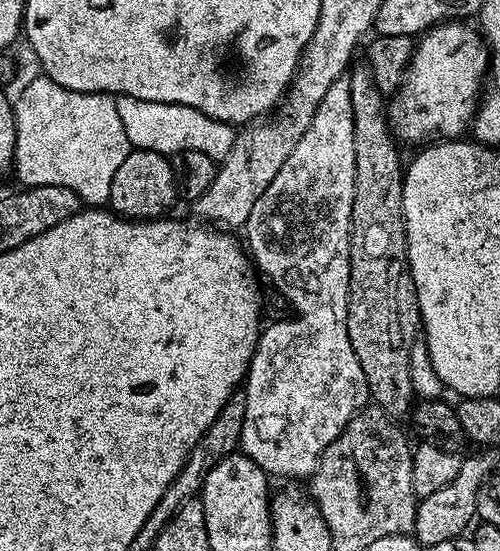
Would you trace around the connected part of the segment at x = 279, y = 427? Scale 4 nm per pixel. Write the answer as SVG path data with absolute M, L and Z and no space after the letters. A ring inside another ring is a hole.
M342 77L323 93L323 101L319 101L311 125L307 125L303 137L299 137L287 161L283 161L283 169L279 169L271 185L263 189L263 197L255 201L251 217L247 217L243 228L244 242L256 270L264 278L266 275L274 289L289 299L290 305L297 310L294 319L281 319L262 330L243 384L247 414L243 416L239 447L270 477L312 476L331 441L339 438L354 415L370 402L363 365L359 365L359 357L355 357L355 349L351 349L351 337L347 337L351 285L349 234L353 228L351 209L354 201L355 121L351 85L348 78Z

